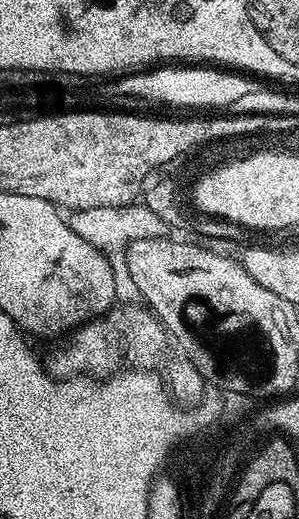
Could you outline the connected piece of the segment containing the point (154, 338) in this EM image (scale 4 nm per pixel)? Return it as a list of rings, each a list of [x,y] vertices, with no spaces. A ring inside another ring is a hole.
[[[116,306],[106,316],[93,320],[90,324],[83,324],[80,328],[75,329],[46,359],[46,371],[55,376],[58,380],[70,380],[78,376],[89,378],[107,378],[121,371],[122,364],[120,358],[126,360],[127,365],[145,366],[148,368],[155,367],[158,360],[164,356],[164,351],[170,345],[170,337],[164,331],[164,325],[152,315],[147,307],[132,308],[136,306]]]

